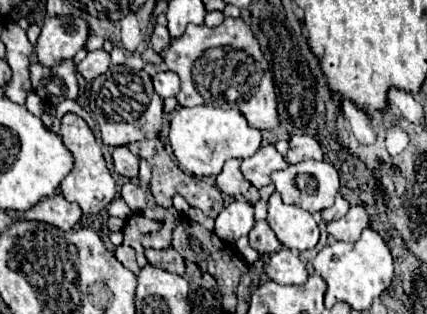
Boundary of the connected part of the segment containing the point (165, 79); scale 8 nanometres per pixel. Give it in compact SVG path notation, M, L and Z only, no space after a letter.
M164 71L164 73L158 73L154 79L154 89L156 93L166 99L166 97L176 97L178 91L180 91L180 79L176 73L172 71Z

